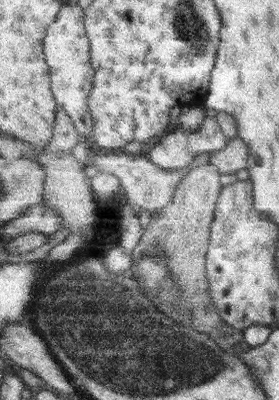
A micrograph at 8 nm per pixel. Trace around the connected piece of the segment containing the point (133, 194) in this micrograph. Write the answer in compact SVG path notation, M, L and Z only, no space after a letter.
M103 151L105 155L95 153L91 157L91 166L100 172L112 173L121 180L122 188L133 205L138 211L159 211L169 207L174 200L175 192L178 185L184 180L184 176L193 170L195 165L187 166L187 169L181 170L165 170L157 167L155 163L151 163L151 159L147 155L107 155L109 151Z

